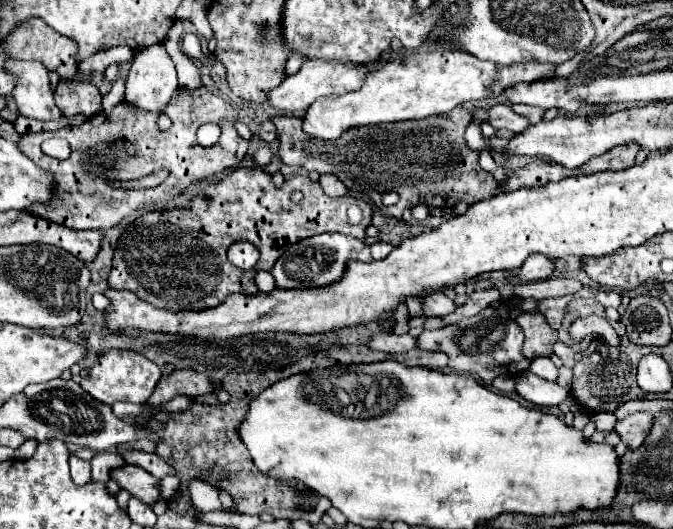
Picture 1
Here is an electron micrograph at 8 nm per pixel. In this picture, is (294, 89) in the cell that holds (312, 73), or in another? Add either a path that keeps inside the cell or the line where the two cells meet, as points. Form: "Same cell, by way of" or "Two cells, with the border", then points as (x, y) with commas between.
Same cell, by way of (306, 86)

